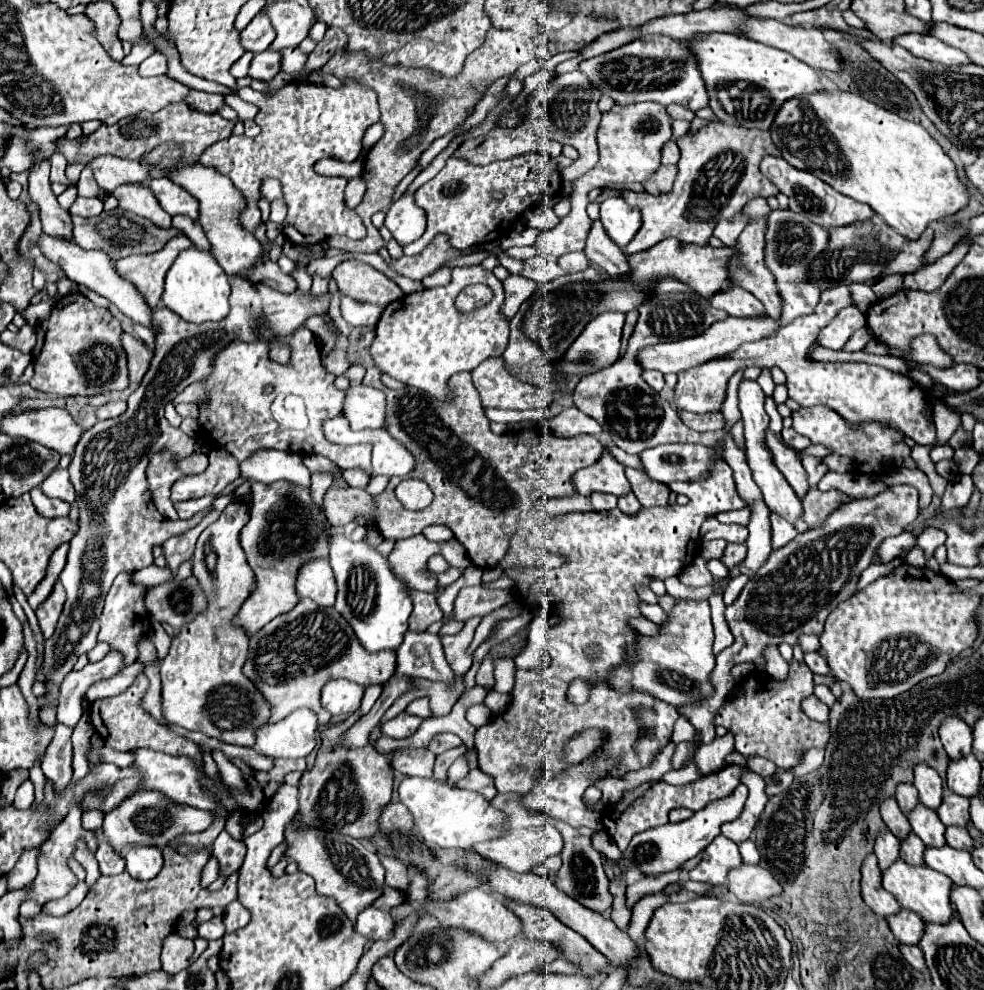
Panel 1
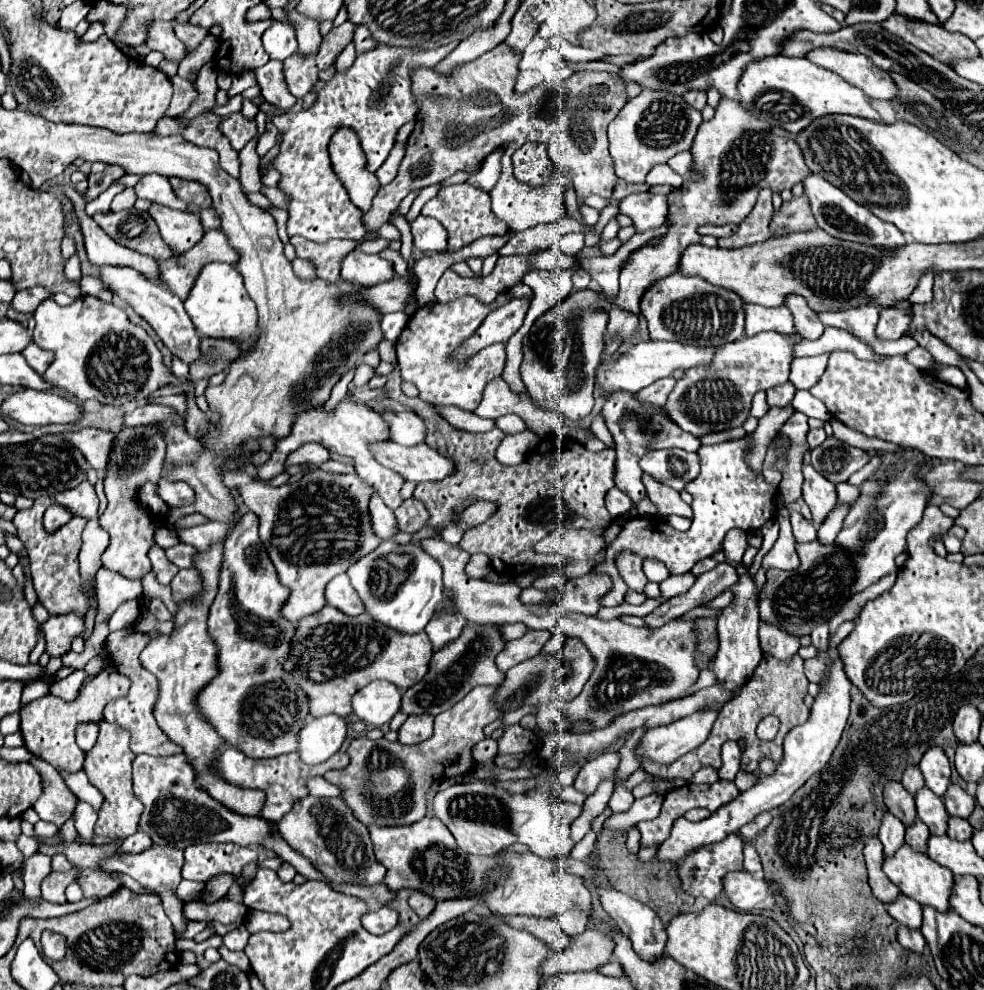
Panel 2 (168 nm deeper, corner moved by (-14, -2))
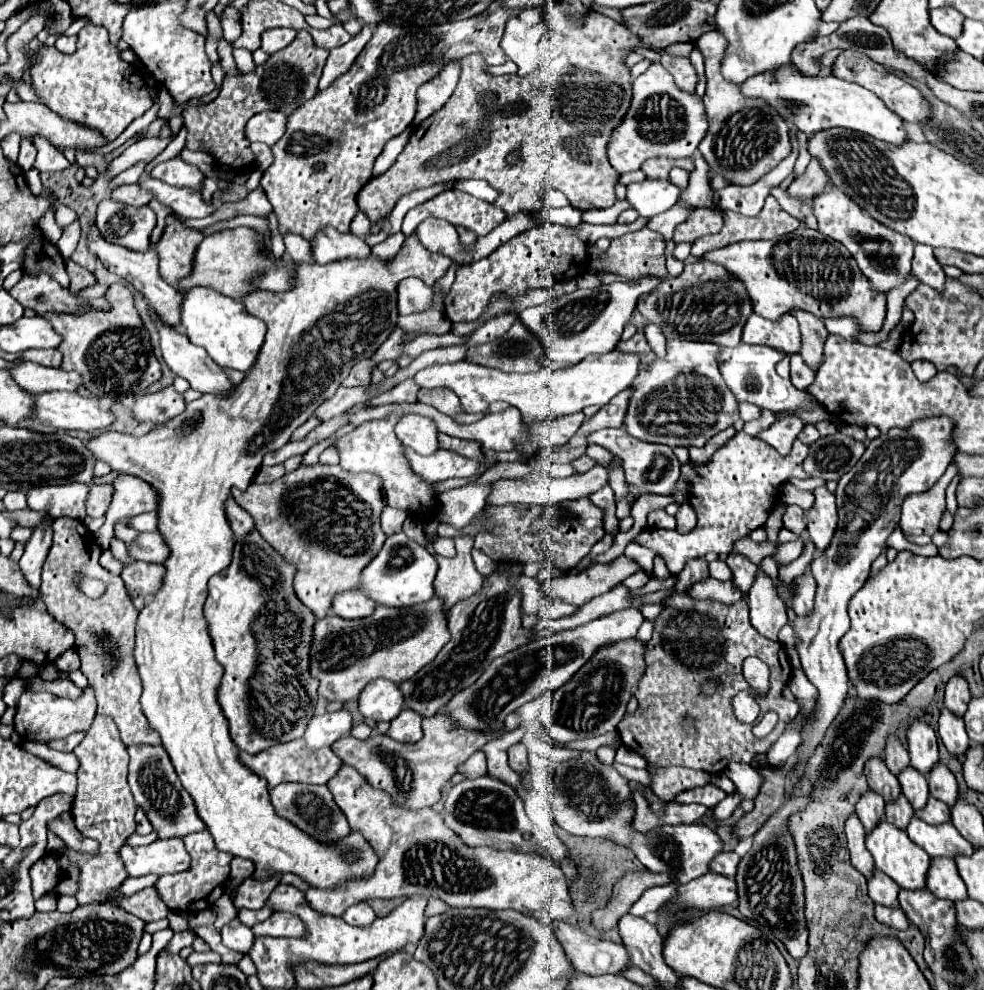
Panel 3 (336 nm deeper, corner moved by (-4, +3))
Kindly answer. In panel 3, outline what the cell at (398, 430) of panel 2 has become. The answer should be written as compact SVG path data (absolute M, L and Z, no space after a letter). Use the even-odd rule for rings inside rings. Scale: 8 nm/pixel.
M404 415L396 425L396 435L404 447L412 447L420 455L432 455L440 447L436 423L422 415Z

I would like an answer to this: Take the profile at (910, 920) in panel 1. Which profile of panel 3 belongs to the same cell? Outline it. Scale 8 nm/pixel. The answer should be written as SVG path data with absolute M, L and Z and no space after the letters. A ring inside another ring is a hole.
M874 869L870 881L868 881L868 895L874 903L886 905L886 907L896 907L898 905L898 885L882 871Z

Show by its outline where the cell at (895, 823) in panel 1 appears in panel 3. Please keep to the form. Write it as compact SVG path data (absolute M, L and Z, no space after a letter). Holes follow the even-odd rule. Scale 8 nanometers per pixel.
M870 757L864 765L864 773L866 773L870 789L876 791L880 797L884 797L886 803L894 801L902 793L896 775L890 773L890 769L880 757Z

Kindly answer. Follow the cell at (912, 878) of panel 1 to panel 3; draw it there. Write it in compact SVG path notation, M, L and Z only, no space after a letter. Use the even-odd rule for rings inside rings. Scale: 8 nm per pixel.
M880 821L878 827L866 833L866 849L874 857L874 865L884 871L890 879L894 879L902 889L922 889L926 885L926 869L930 865L930 857L922 847L914 845L906 831L890 825L888 821Z

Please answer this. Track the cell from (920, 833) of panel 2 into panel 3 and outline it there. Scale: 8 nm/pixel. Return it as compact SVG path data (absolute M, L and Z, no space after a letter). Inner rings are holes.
M900 795L898 801L886 803L886 815L884 815L884 819L886 819L888 823L898 825L900 829L904 829L904 827L910 823L912 817L914 817L914 809L912 809L910 801L908 801L904 795Z

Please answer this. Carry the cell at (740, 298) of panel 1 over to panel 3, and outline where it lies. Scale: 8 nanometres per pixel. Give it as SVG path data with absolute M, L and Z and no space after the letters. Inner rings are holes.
M756 313L750 315L744 327L742 341L750 345L766 345L784 355L800 353L800 343L802 343L798 321L792 315L786 315L782 321L772 323L766 321L764 317L758 317Z

